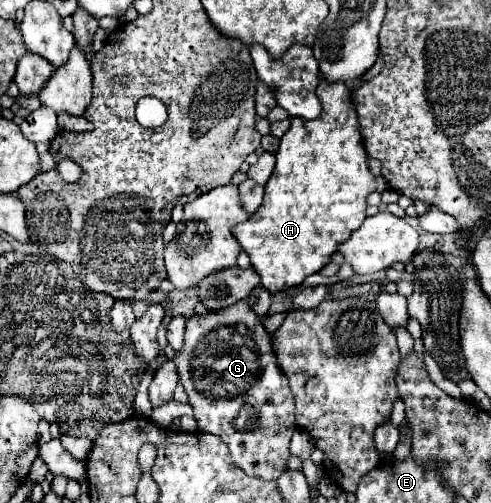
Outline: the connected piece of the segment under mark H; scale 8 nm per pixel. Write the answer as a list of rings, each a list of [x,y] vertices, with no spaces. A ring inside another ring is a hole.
[[[321,82],[317,86],[317,98],[323,108],[321,116],[315,120],[291,118],[291,130],[281,138],[281,146],[275,154],[275,170],[265,184],[263,206],[247,222],[237,224],[231,230],[241,248],[249,254],[251,268],[261,276],[261,284],[269,294],[289,290],[291,286],[301,286],[307,276],[329,264],[331,256],[337,252],[337,246],[365,220],[367,196],[377,190],[375,176],[367,166],[367,152],[363,148],[351,92],[343,82]]]

